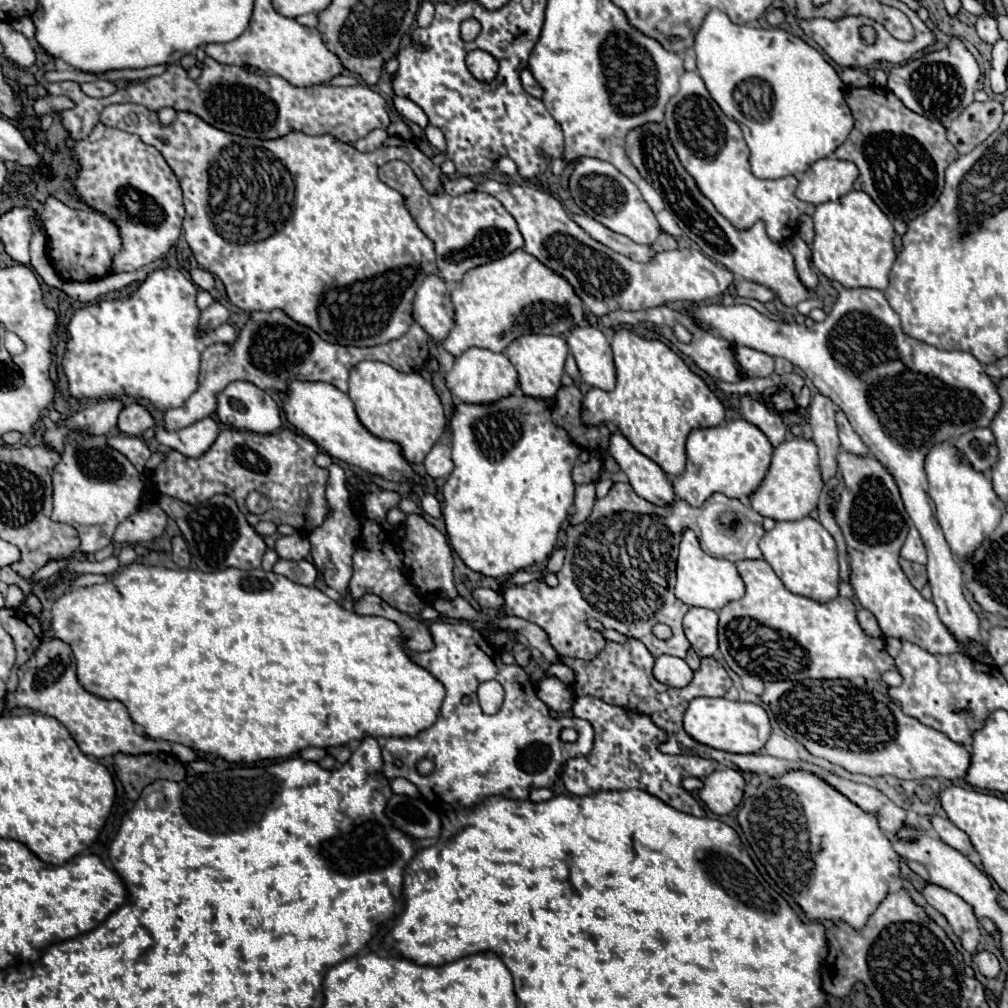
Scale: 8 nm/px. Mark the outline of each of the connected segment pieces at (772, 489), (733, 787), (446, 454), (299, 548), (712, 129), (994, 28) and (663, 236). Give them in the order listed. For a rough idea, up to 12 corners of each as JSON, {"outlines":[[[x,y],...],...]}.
{"outlines":[[[804,438],[774,448],[748,496],[772,520],[808,516],[822,494],[818,448]],[[720,768],[704,780],[700,798],[714,814],[742,800],[744,778]],[[436,442],[424,458],[432,478],[454,470],[450,446]],[[304,534],[280,536],[274,552],[284,560],[304,560],[310,542]],[[696,72],[666,126],[700,192],[736,228],[774,242],[814,204],[794,176],[760,180],[740,126]],[[992,16],[976,20],[976,32],[986,44],[1002,38]],[[660,232],[652,244],[656,252],[678,248],[670,234]]]}

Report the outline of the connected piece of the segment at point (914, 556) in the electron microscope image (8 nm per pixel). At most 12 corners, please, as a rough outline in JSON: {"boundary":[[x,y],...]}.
{"boundary":[[910,528],[900,556],[926,564],[926,548],[916,528]]}

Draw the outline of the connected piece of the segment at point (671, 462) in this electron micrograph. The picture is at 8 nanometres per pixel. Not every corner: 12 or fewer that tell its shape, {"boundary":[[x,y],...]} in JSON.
{"boundary":[[620,328],[616,388],[584,424],[614,424],[666,474],[724,404],[662,340]]}

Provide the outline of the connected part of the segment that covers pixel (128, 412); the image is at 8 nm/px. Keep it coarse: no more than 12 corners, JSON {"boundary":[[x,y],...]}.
{"boundary":[[140,404],[126,406],[118,416],[118,430],[142,436],[152,428],[150,412]]}

